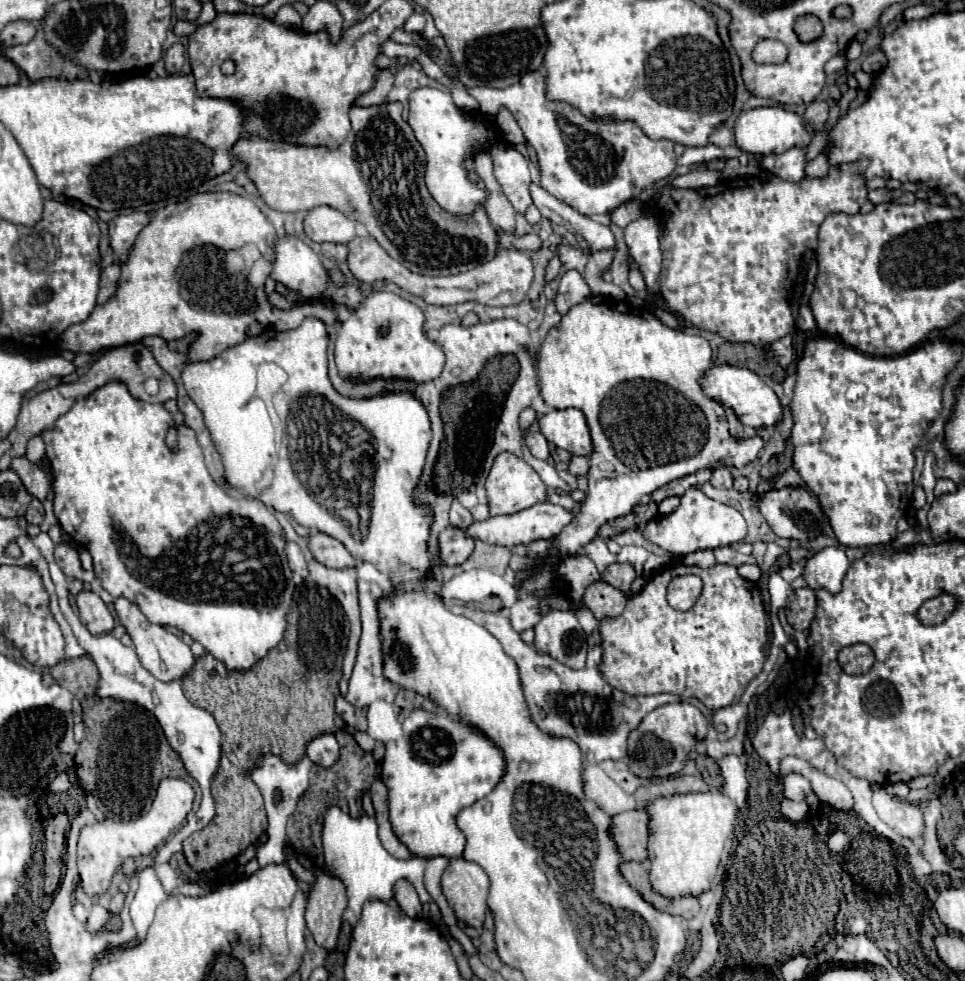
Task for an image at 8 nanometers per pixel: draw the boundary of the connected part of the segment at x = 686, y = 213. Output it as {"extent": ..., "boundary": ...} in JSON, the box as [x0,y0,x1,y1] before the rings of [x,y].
{"extent":[646,160,868,348],"boundary":[[[868,160],[830,166],[828,174],[816,182],[786,182],[778,176],[762,180],[758,176],[724,178],[716,186],[706,188],[674,188],[662,186],[654,194],[654,202],[646,206],[646,216],[656,218],[660,226],[660,250],[664,256],[662,300],[666,308],[680,316],[680,328],[698,328],[722,336],[728,342],[750,342],[764,348],[794,330],[794,318],[788,304],[790,272],[806,250],[816,248],[820,222],[832,212],[856,214],[868,198],[864,170]]]}

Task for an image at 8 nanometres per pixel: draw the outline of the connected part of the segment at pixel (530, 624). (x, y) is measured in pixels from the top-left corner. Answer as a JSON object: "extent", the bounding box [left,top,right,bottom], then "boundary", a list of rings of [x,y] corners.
{"extent":[510,594,542,634],"boundary":[[[522,594],[510,608],[510,624],[518,634],[528,628],[534,628],[540,622],[540,618],[542,614],[536,606],[536,600],[530,594]]]}

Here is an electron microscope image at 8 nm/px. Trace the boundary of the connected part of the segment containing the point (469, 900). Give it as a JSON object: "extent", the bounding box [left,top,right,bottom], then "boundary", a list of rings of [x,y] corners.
{"extent":[442,858,488,930],"boundary":[[[456,858],[442,874],[442,892],[456,918],[476,930],[482,930],[484,914],[488,910],[488,876],[486,872],[464,858]]]}

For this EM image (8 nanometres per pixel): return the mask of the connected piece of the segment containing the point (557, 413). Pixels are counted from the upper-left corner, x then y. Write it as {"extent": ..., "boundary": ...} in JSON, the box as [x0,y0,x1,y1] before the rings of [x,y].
{"extent":[540,408,592,454],"boundary":[[[564,408],[564,410],[552,410],[544,414],[540,420],[540,432],[544,438],[552,444],[556,444],[562,450],[568,450],[570,454],[592,454],[592,440],[590,430],[586,424],[586,418],[576,408]]]}

